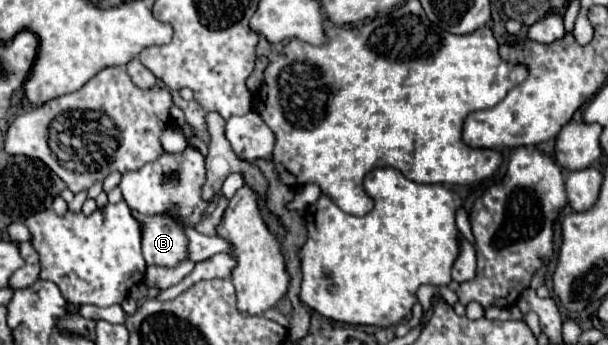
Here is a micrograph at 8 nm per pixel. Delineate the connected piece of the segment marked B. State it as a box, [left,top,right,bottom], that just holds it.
[132,212,188,268]

